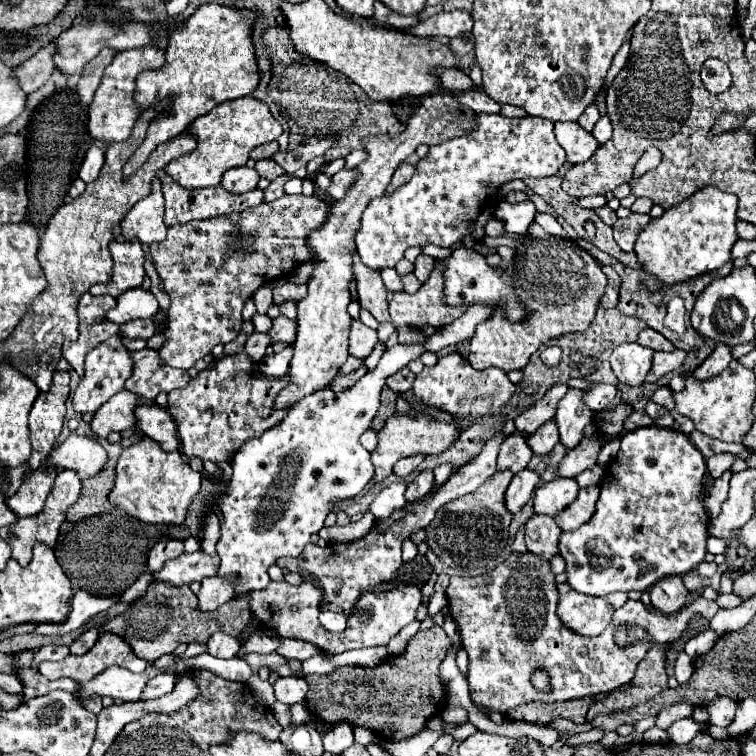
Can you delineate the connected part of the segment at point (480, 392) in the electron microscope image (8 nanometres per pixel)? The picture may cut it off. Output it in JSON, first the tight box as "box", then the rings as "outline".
{"box":[414,352,514,424],"outline":[[[458,352],[442,356],[436,366],[424,368],[414,380],[414,394],[424,404],[436,406],[446,414],[464,420],[464,424],[478,422],[484,414],[496,414],[514,394],[514,384],[508,380],[506,372],[500,368],[488,368],[484,372],[476,372],[468,360],[464,360]]]}

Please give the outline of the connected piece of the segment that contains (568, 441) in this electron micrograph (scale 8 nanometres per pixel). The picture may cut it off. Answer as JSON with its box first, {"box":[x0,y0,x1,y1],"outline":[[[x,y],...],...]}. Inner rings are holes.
{"box":[554,388,594,450],"outline":[[[570,388],[566,392],[566,396],[560,400],[560,404],[556,408],[556,416],[554,416],[554,422],[558,426],[558,434],[560,434],[560,442],[568,450],[576,448],[576,444],[580,444],[580,440],[584,436],[582,434],[584,432],[584,426],[594,416],[592,410],[584,408],[580,396],[582,396],[580,390]]]}

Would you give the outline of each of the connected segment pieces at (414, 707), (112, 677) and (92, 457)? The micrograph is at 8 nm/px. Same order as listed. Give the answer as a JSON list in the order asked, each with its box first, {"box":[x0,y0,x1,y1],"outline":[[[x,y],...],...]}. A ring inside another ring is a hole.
[{"box":[304,626,450,740],"outline":[[[434,626],[416,632],[400,656],[388,658],[374,668],[342,666],[326,676],[310,674],[304,678],[310,686],[304,700],[306,708],[326,724],[346,722],[350,726],[364,726],[384,740],[404,740],[414,736],[446,706],[440,664],[446,658],[450,644],[446,632],[440,626]]]},{"box":[74,666,146,706],"outline":[[[112,666],[104,672],[96,674],[88,682],[78,682],[78,690],[74,692],[74,698],[84,706],[86,700],[92,696],[110,696],[114,700],[122,702],[136,702],[140,698],[140,692],[146,684],[146,674],[134,674],[126,668]]]},{"box":[48,434,108,480],"outline":[[[70,434],[60,446],[54,448],[54,452],[48,456],[48,462],[58,468],[74,470],[80,480],[92,478],[98,472],[104,470],[108,460],[106,450],[88,436]]]}]

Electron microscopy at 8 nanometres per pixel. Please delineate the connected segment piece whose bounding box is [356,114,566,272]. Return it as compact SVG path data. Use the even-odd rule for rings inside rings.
M478 114L478 128L474 132L470 132L468 136L460 136L460 138L454 138L454 140L446 140L442 144L436 144L436 146L430 146L430 152L428 152L428 158L420 160L420 164L416 166L416 172L412 176L412 180L404 186L400 186L394 194L390 196L382 196L382 198L376 198L372 200L372 204L368 204L368 208L364 210L362 214L362 228L360 232L356 234L356 252L362 260L364 266L372 268L372 270L384 270L384 268L394 268L402 258L404 258L404 250L410 248L410 246L424 246L424 244L436 244L436 246L454 246L458 244L464 236L472 234L476 236L478 240L484 238L484 224L492 218L492 212L496 210L496 202L498 202L498 188L506 182L506 180L514 180L514 178L528 178L528 176L534 176L534 178L548 178L552 174L556 174L560 170L560 166L564 164L564 150L560 148L560 144L556 144L556 138L554 138L554 124L550 120L540 120L540 118L534 118L534 116L526 116L526 118L506 118L502 114Z

